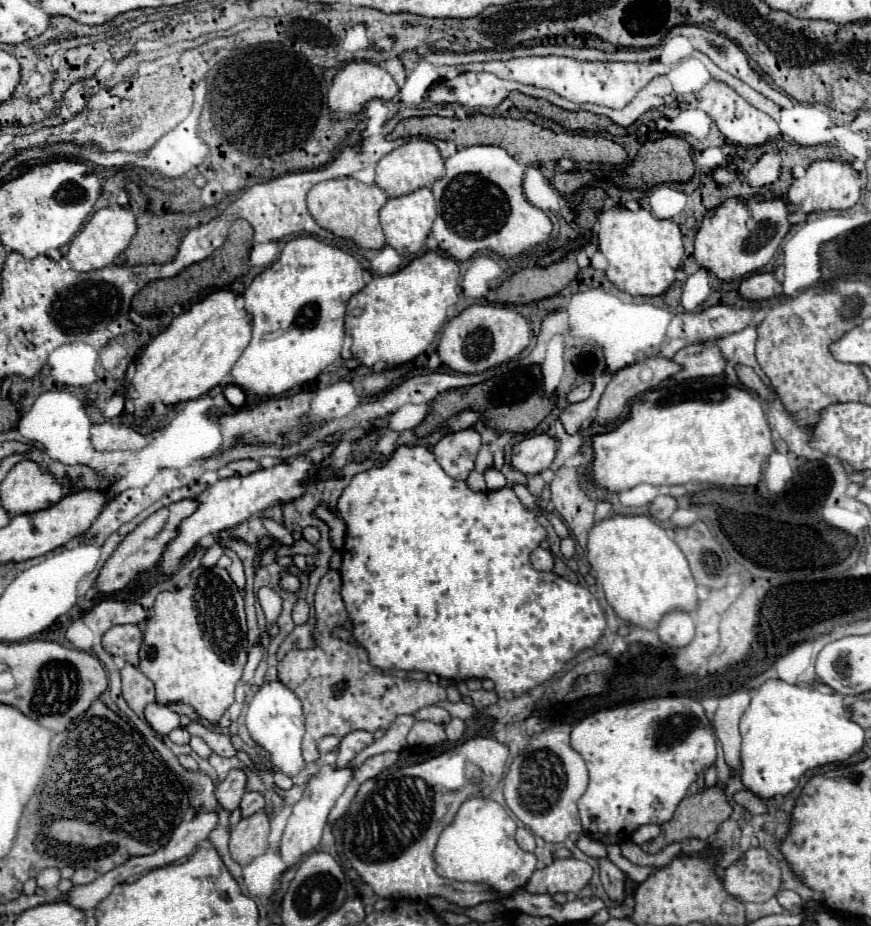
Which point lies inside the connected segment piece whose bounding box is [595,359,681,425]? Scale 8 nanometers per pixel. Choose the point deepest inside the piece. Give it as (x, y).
(647, 374)

